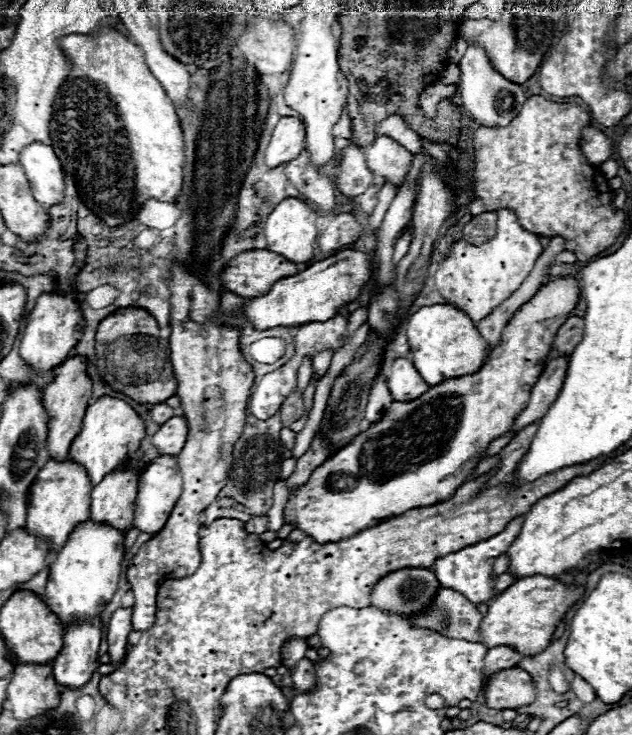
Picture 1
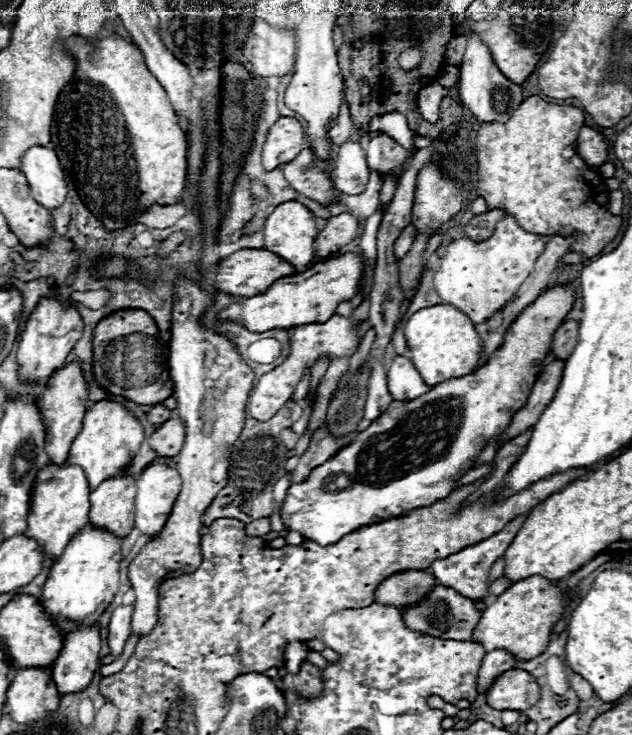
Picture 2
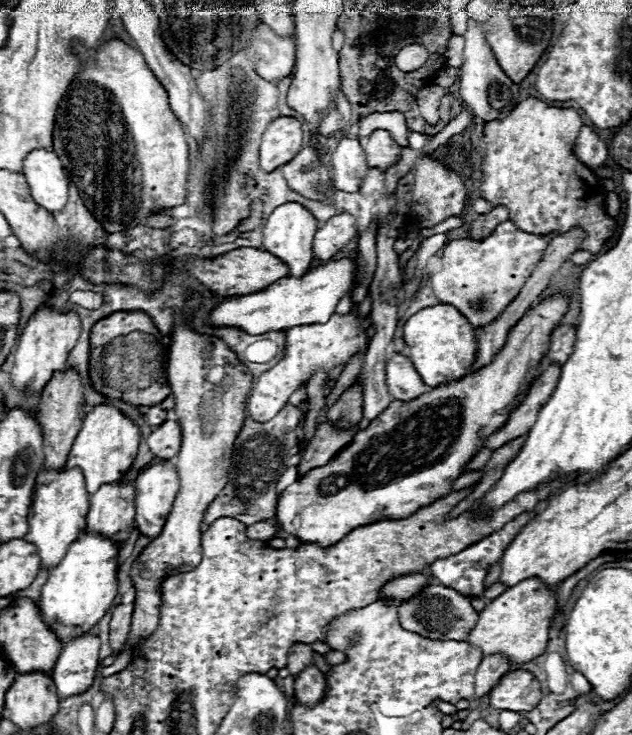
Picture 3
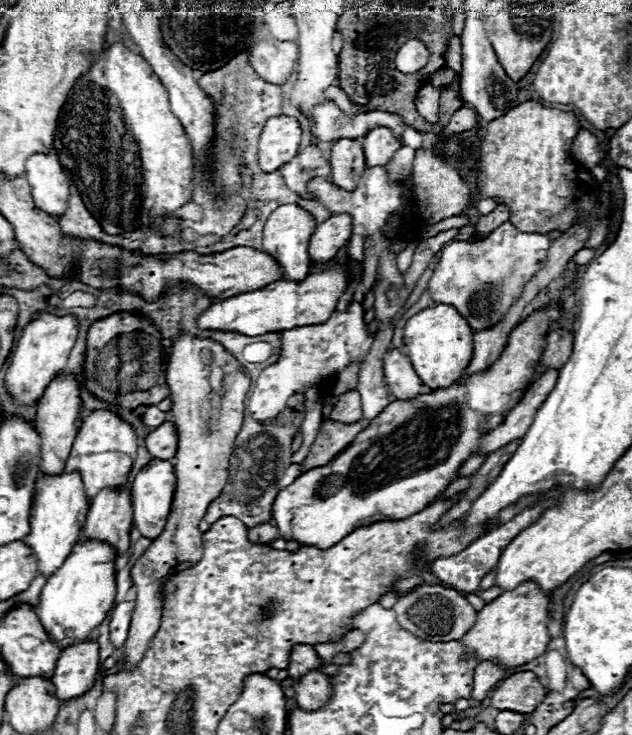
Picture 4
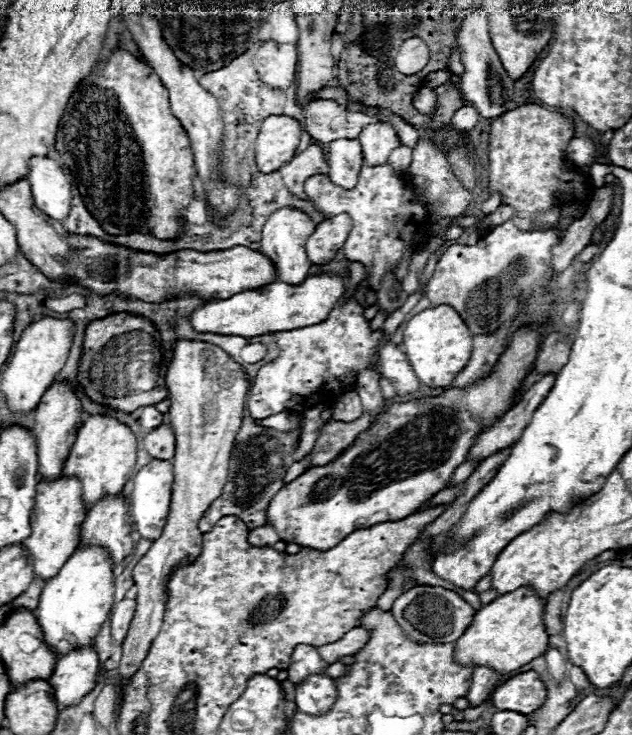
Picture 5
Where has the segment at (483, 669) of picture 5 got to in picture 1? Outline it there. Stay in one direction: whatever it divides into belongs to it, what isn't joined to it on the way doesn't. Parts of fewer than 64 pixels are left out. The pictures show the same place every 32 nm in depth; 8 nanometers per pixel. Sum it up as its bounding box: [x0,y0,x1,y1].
[482,646,524,678]

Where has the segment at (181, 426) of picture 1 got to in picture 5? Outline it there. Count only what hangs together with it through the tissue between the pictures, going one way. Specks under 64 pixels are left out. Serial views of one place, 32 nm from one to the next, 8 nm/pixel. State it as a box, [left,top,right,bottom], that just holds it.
[142,424,174,460]

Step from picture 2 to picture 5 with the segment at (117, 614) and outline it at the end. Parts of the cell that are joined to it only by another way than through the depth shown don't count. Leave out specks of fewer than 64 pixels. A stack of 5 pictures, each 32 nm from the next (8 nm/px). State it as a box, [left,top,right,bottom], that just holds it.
[110,600,136,646]

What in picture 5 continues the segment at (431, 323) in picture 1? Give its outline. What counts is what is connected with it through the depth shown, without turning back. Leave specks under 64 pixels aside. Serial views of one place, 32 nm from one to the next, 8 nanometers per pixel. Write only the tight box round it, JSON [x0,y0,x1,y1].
[402,304,472,388]

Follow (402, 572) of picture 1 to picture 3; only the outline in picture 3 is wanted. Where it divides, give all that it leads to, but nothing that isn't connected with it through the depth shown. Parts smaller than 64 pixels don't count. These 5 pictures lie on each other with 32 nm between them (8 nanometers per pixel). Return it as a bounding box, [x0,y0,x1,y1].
[378,572,432,604]

